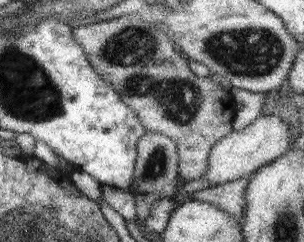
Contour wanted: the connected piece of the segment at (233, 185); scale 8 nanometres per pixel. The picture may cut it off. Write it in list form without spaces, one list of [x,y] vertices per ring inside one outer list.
[[[254,172],[228,183],[218,184],[192,193],[188,198],[200,203],[209,203],[224,211],[235,222],[240,222],[244,213],[244,191]]]

